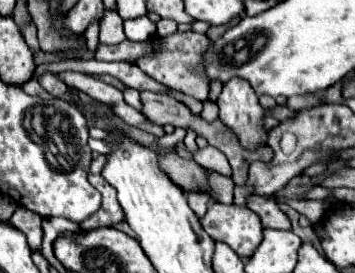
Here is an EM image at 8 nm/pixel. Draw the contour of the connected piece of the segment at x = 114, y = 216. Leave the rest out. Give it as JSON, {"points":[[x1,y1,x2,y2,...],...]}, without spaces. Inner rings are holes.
{"points":[[100,155,100,157,96,157,96,159,92,161,92,165,90,165,90,175,88,175,88,179,90,179,90,183,102,193,102,207,100,207,94,215,90,215,86,221,80,223,80,229,86,229,86,231,98,229,98,227,114,227,116,223,124,221,124,211,122,211,122,207,120,207,120,203,118,203,118,199,116,199,116,189,110,187,110,185,102,179,102,175,100,175,104,163,106,163,106,157]]}

